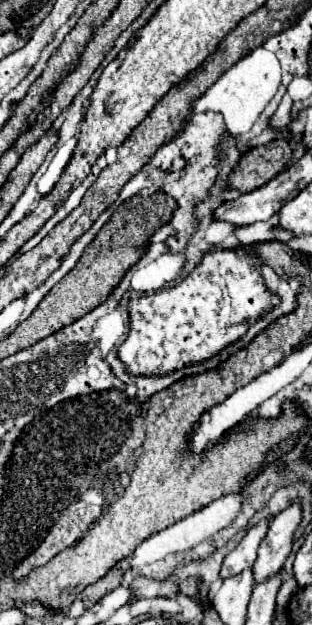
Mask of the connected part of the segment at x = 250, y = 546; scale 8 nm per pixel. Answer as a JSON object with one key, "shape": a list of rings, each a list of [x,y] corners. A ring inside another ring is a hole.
{"shape":[[[266,519],[266,521],[258,523],[256,527],[252,527],[252,529],[246,533],[246,537],[240,541],[240,545],[226,555],[226,559],[224,559],[224,563],[222,563],[222,569],[220,569],[220,577],[222,577],[222,579],[228,579],[228,577],[232,577],[232,575],[238,575],[240,571],[250,569],[250,567],[254,565],[258,545],[260,545],[260,541],[262,541],[264,535],[266,535],[268,525],[270,525],[270,521]]]}

